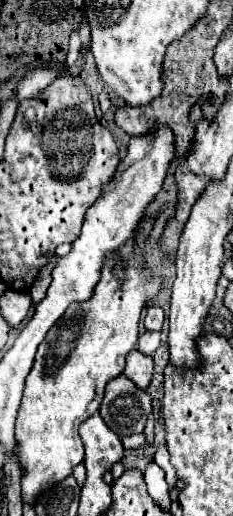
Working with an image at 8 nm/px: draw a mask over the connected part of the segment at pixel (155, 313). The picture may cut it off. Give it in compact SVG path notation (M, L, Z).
M152 305L148 307L146 319L144 319L144 327L150 331L160 331L164 325L164 309L160 305Z

